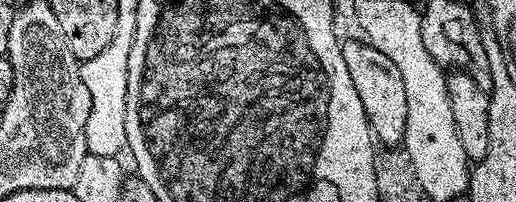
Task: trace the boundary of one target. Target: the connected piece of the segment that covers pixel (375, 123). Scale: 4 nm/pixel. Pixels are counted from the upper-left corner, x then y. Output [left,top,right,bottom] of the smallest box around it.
[341,39,407,145]

